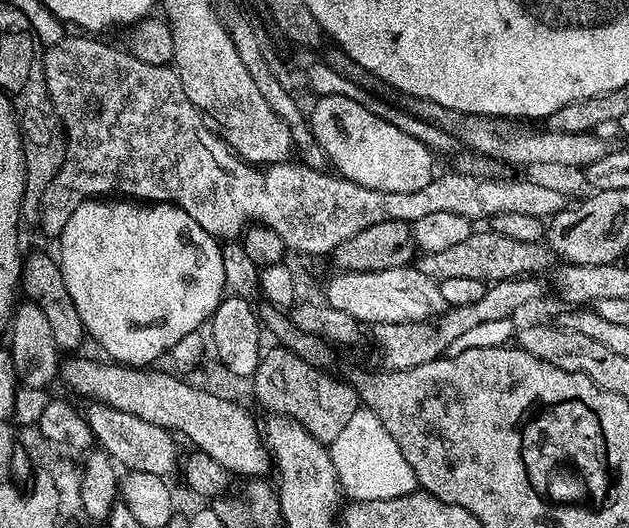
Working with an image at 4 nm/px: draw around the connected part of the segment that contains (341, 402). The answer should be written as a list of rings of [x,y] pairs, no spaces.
[[[274,345],[261,356],[252,376],[254,395],[267,407],[267,412],[286,415],[296,420],[316,441],[329,445],[348,426],[352,413],[360,410],[358,392],[341,378],[333,379],[325,370],[302,360],[290,349]]]

